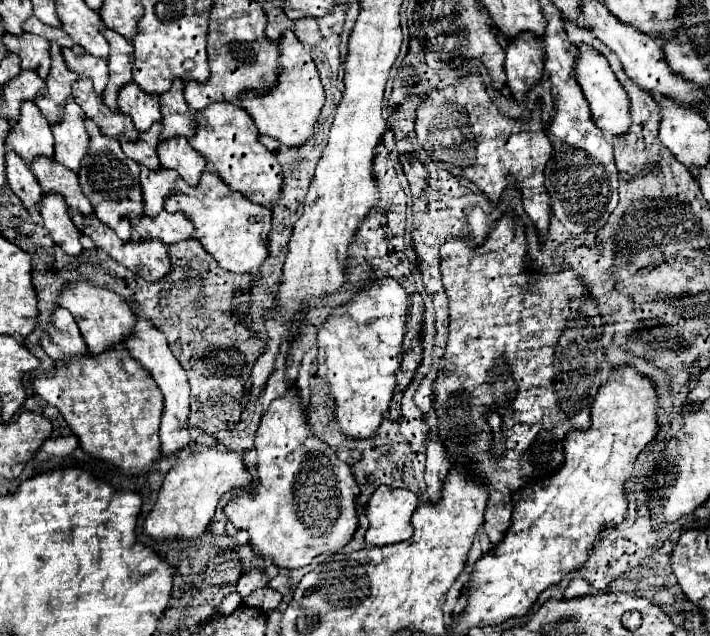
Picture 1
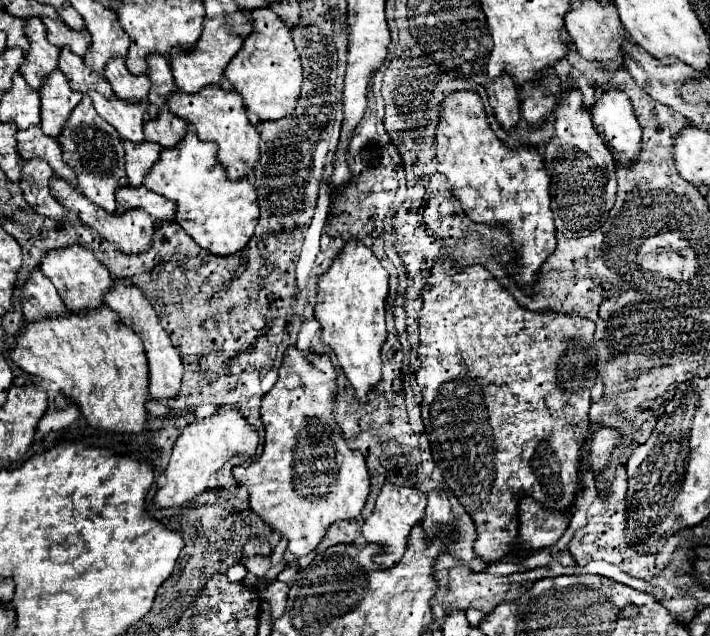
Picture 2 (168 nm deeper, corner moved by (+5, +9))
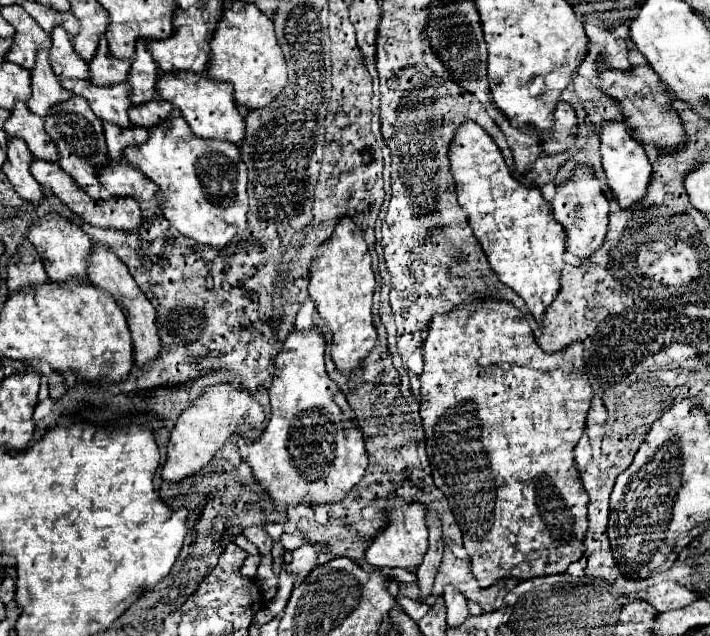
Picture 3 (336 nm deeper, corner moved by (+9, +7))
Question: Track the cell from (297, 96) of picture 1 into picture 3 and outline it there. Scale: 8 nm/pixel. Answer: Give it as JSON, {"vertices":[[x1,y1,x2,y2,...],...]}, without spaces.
{"vertices":[[233,1,225,13,211,41,213,65,209,75,215,81,227,81,235,87,235,101,247,109,267,107,287,85,287,61,277,43,273,21,261,13,253,3]]}

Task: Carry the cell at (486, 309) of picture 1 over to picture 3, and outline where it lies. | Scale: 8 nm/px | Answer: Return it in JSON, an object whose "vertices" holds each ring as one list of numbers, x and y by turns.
{"vertices":[[477,297,465,305,453,307,453,311,445,315,435,315,429,323,427,339,423,343,423,359,425,367,423,373,419,375,421,381,421,407,419,415,423,419,423,431,425,431,425,445,427,445,427,455,431,463,431,475,435,485,445,493,451,511,463,531,463,545,465,551,471,557,471,569,475,579,479,581,481,587,493,585,493,581,499,581,501,577,515,577,519,581,529,579,529,577,539,577,539,575,549,575,549,573,563,573,569,563,577,561,583,555,583,535,587,531,587,493,579,481,579,473,575,467,573,459,573,449,583,433,585,427,585,417,589,411,589,401,591,401,591,385,589,377,585,371,585,361,583,361,583,343,573,341,565,349,557,353,545,353,535,337,527,321,523,319,523,313,515,309,509,301,493,299,493,297]]}

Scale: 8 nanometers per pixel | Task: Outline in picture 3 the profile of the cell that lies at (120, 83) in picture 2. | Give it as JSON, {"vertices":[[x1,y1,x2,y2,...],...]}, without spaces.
{"vertices":[[101,37,101,45,97,47,97,57,93,57,93,61,89,63,93,85,101,85,101,87,121,85,127,81,129,69,131,69,131,61,117,61,109,53,105,37]]}

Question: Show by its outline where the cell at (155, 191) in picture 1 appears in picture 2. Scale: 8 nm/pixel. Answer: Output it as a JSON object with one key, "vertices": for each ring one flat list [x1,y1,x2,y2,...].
{"vertices":[[127,139,123,141,125,147,125,173,129,177,129,183,133,187,141,185,143,175,157,163,161,145,141,141,141,143,129,143]]}

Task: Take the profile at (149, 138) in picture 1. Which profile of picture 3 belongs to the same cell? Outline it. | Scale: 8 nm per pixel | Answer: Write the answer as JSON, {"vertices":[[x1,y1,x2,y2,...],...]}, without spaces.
{"vertices":[[59,79,65,89,73,91,75,95,83,95,91,107,91,111,101,119,115,123,123,129,131,125,129,109,133,107,129,99,129,85,115,85,115,87,97,87,91,81,63,81]]}

